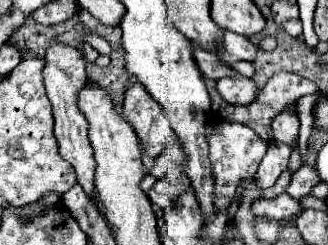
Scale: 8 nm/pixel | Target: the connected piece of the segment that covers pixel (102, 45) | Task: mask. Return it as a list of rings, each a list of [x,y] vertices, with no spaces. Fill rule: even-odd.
[[[90,33],[88,37],[86,37],[86,43],[90,43],[98,53],[102,53],[102,55],[110,55],[112,53],[112,47],[110,47],[110,43],[106,41],[106,39],[102,39],[102,37],[98,37],[96,33]]]

